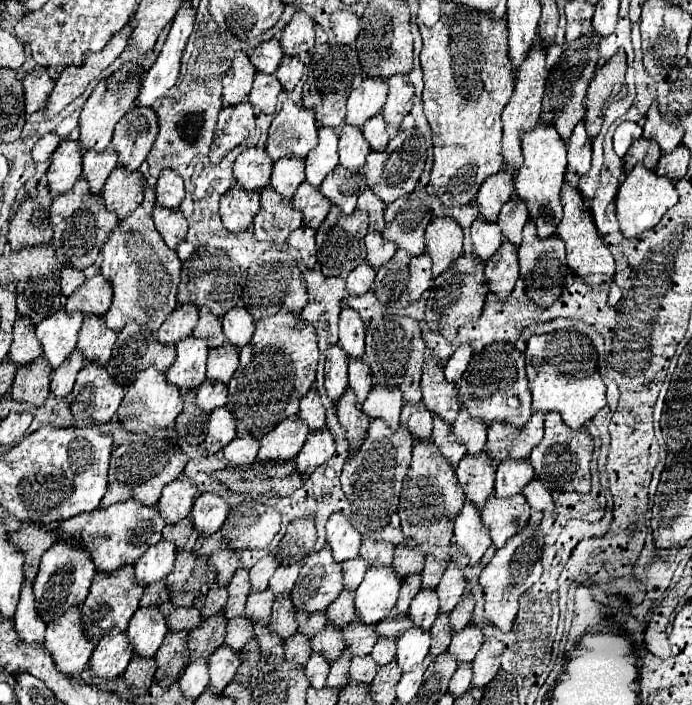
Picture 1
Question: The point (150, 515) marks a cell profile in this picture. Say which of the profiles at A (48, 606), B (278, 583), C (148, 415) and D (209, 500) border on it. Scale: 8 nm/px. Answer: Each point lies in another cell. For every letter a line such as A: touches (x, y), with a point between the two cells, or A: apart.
A: touches (84, 551)
B: apart
C: apart
D: apart

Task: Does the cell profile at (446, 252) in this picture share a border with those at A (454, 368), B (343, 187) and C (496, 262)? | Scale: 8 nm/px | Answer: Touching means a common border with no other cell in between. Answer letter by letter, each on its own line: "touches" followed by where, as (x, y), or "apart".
A: apart
B: apart
C: apart

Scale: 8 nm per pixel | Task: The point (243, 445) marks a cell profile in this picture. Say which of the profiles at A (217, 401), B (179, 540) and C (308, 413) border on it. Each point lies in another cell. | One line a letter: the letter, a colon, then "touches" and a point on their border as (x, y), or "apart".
A: apart
B: apart
C: apart

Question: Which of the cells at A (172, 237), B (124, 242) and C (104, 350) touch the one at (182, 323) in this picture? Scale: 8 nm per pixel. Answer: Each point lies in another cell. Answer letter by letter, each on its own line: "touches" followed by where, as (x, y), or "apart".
A: apart
B: touches (166, 318)
C: apart

